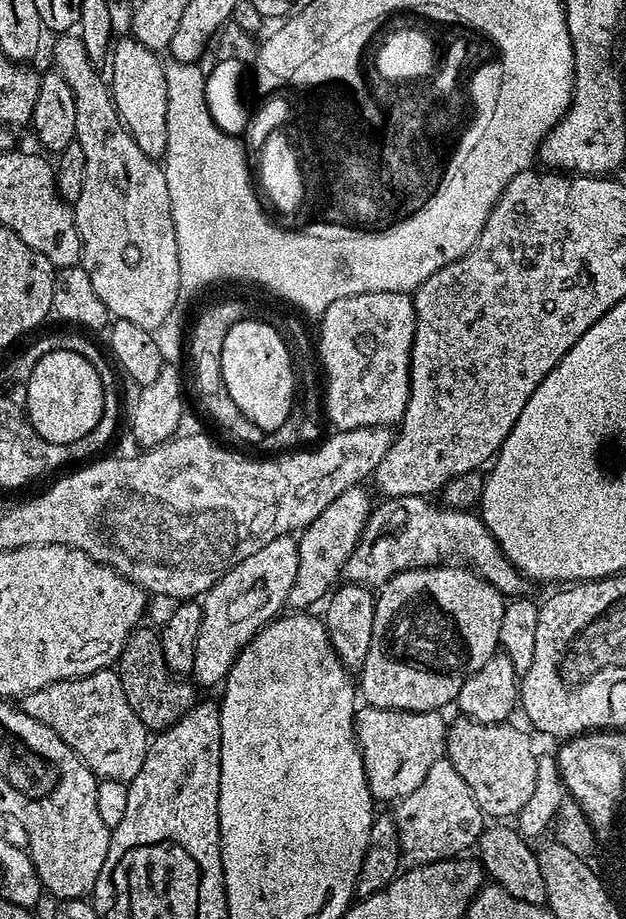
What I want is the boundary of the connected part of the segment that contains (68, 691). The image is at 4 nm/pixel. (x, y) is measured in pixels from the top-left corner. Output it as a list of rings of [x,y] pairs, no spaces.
[[[103,668],[91,676],[75,676],[47,684],[44,688],[27,693],[23,697],[22,707],[26,714],[30,714],[30,718],[38,718],[38,722],[50,726],[50,730],[54,730],[54,734],[58,734],[62,742],[70,746],[70,750],[78,753],[84,765],[98,778],[127,782],[134,778],[134,774],[138,774],[138,770],[142,770],[142,762],[150,743],[150,729],[140,721],[138,714],[134,714],[134,710],[130,710],[130,702],[126,702],[126,690],[122,690],[119,671]]]

